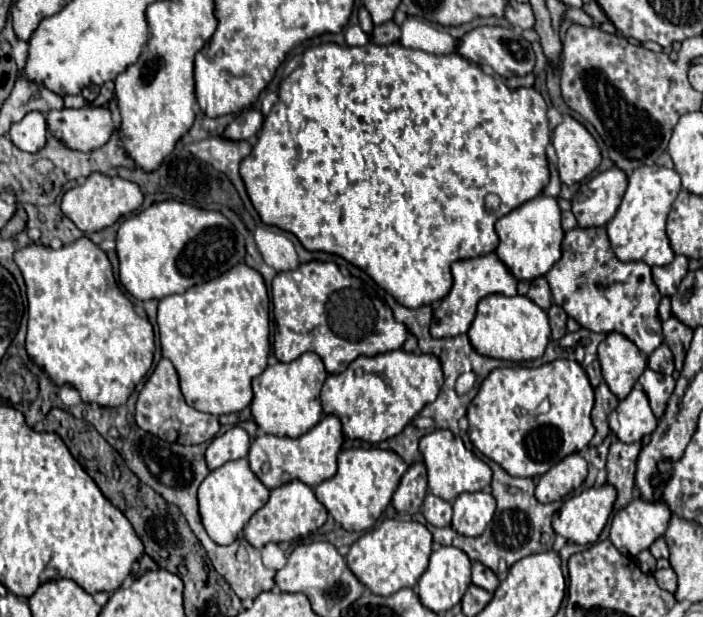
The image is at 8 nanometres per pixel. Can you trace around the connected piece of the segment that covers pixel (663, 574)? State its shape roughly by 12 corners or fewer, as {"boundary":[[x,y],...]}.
{"boundary":[[672,568],[656,570],[656,582],[668,592],[676,592],[676,574]]}

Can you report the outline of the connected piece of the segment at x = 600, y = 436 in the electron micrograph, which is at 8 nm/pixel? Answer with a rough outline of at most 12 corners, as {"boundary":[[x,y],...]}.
{"boundary":[[606,382],[596,388],[592,424],[596,434],[590,446],[602,444],[610,434],[606,418],[618,398]]}

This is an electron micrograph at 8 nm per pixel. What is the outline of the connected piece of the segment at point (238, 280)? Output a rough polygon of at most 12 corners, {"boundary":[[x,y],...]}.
{"boundary":[[244,262],[158,302],[186,402],[252,402],[270,352],[264,278]]}

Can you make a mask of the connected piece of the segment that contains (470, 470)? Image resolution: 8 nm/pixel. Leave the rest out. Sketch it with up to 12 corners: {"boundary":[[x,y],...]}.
{"boundary":[[450,430],[420,440],[434,496],[478,492],[492,470]]}

